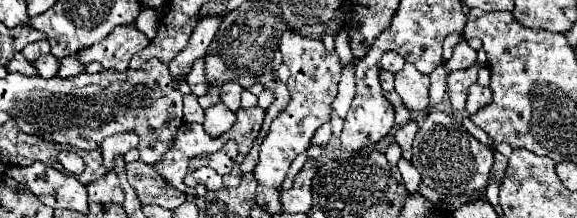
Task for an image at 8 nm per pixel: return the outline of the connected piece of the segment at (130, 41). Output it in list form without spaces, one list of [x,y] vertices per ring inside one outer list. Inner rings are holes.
[[[136,23],[118,25],[106,39],[80,49],[78,61],[100,61],[104,69],[124,71],[128,69],[132,55],[144,49],[148,43],[148,37],[136,27]]]

